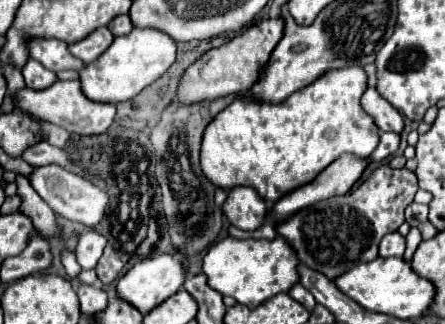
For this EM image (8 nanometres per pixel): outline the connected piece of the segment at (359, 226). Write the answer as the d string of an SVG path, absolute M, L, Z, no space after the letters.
M380 165L354 191L298 211L288 221L280 223L276 231L288 239L306 267L336 279L354 265L378 257L380 239L386 233L394 233L404 223L404 209L414 201L416 191L418 181L412 171L406 167L392 169L390 165Z

